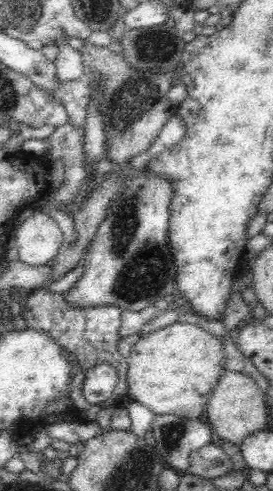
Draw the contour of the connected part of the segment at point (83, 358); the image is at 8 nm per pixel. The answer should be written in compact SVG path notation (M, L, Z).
M48 284L30 290L24 304L22 317L26 325L34 329L46 331L50 337L56 339L68 353L71 353L82 369L94 368L100 364L108 364L117 371L117 382L114 386L111 400L126 394L128 388L128 359L120 355L118 351L118 328L121 326L122 309L114 305L89 307L80 309L66 301L65 293L56 293L49 290Z

